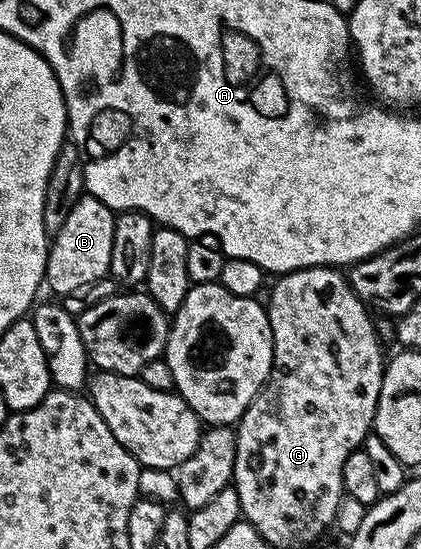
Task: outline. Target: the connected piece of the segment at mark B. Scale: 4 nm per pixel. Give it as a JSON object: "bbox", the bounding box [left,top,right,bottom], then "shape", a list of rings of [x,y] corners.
{"bbox":[46,195,116,295],"shape":[[[90,195],[80,197],[79,202],[69,211],[65,223],[59,233],[54,234],[47,254],[46,284],[51,284],[55,295],[72,293],[78,289],[84,289],[89,283],[108,276],[111,267],[111,252],[113,251],[113,231],[115,230],[116,214],[101,199]]]}

